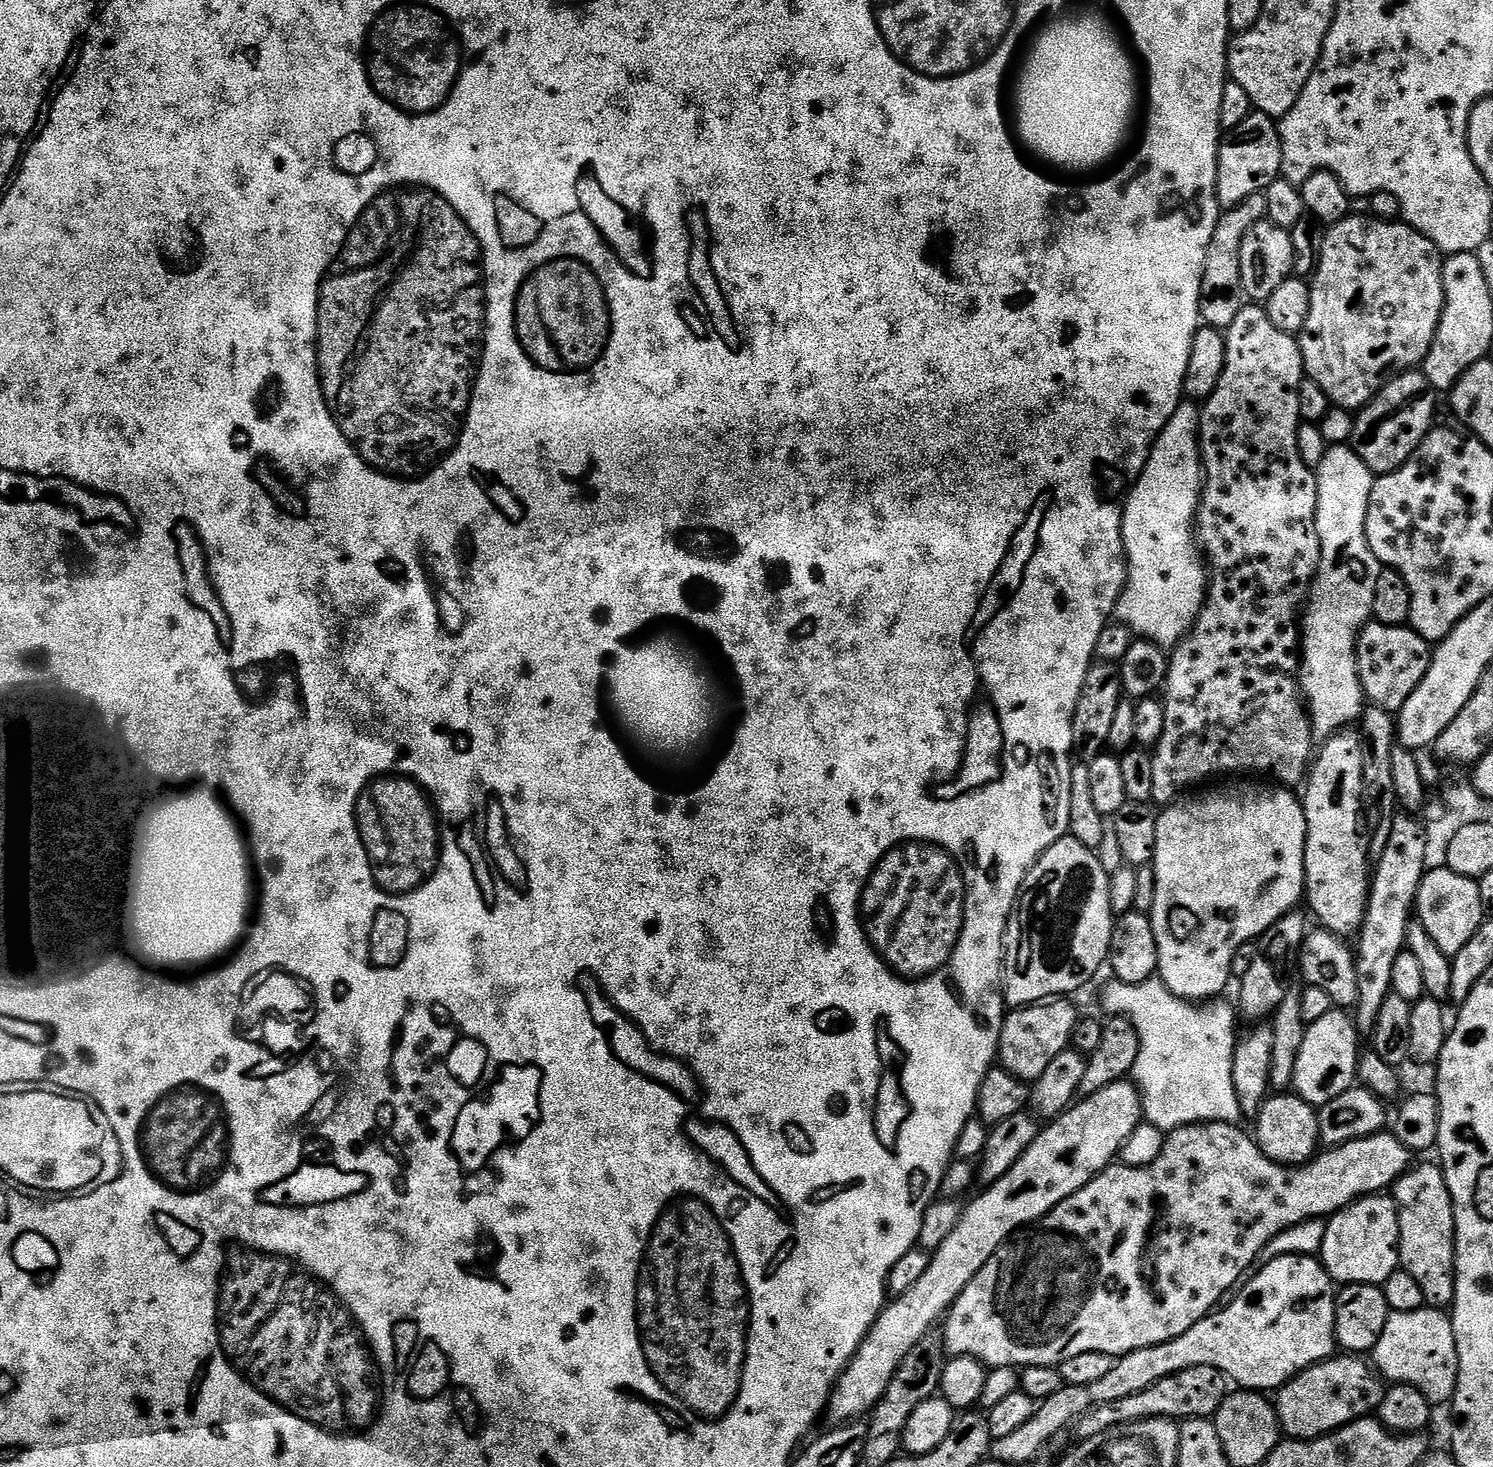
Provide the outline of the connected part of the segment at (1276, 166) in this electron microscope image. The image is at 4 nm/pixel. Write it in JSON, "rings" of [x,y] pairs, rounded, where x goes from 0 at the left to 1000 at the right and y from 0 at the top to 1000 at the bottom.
{"rings":[[[839,76],[832,83],[832,86],[825,88],[818,95],[816,105],[816,121],[814,122],[814,136],[818,142],[822,143],[835,138],[837,132],[847,131],[854,123],[858,122],[859,97],[855,82],[853,80]]]}

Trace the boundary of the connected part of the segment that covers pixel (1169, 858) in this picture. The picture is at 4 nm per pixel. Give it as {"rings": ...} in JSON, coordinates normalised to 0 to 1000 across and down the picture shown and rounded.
{"rings":[[[841,533],[844,534],[828,534],[826,537],[812,537],[810,540],[804,540],[802,543],[798,543],[799,541],[794,542],[792,544],[788,545],[786,547],[782,549],[775,556],[774,558],[774,576],[773,577],[773,585],[772,586],[771,591],[774,593],[774,606],[773,607],[773,618],[770,622],[772,626],[772,631],[773,631],[773,639],[776,642],[776,656],[777,656],[776,661],[776,667],[779,668],[780,671],[783,673],[783,675],[788,679],[791,679],[792,682],[798,682],[799,683],[809,683],[812,680],[816,680],[817,676],[820,673],[822,672],[823,668],[826,667],[825,664],[825,656],[827,656],[827,650],[829,648],[829,645],[833,643],[838,643],[841,641],[845,636],[849,633],[851,630],[856,628],[856,626],[859,626],[862,622],[866,621],[869,618],[868,616],[871,616],[872,611],[873,611],[873,580],[875,579],[875,566],[876,565],[876,561],[875,560],[875,555],[873,554],[873,549],[870,542],[868,543],[867,539],[863,539],[860,536],[850,536],[847,533]]]}

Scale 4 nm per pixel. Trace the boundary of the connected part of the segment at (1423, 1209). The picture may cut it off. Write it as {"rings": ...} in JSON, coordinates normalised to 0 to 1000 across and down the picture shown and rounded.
{"rings":[[[964,793],[944,796],[934,808],[938,824],[938,864],[952,877],[954,888],[957,892],[970,893],[975,881],[975,834],[971,811]]]}

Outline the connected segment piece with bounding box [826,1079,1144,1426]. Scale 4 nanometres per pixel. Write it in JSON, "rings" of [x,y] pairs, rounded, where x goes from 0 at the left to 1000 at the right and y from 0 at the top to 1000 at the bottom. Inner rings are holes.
{"rings":[[[752,736],[741,740],[741,743],[735,743],[735,746],[725,748],[723,751],[719,752],[715,757],[704,764],[689,782],[687,787],[685,787],[683,792],[673,802],[661,808],[658,810],[660,813],[654,818],[651,819],[648,823],[647,822],[645,824],[643,832],[636,840],[636,844],[634,844],[634,847],[631,847],[631,849],[628,849],[624,854],[620,868],[618,868],[618,871],[615,871],[615,874],[612,874],[612,877],[607,879],[605,883],[599,884],[590,894],[584,906],[580,909],[580,912],[576,915],[573,925],[563,937],[563,941],[555,954],[554,967],[557,967],[558,971],[565,972],[581,966],[591,954],[606,926],[615,918],[615,915],[618,915],[619,911],[626,906],[624,905],[627,902],[629,903],[633,899],[635,892],[643,884],[644,879],[647,879],[647,877],[654,870],[655,866],[658,866],[660,860],[663,860],[665,855],[672,848],[676,847],[678,843],[703,829],[712,818],[725,811],[725,808],[729,807],[736,799],[743,796],[749,789],[750,783],[754,778],[754,776],[757,776],[757,773],[760,773],[761,768],[764,766],[766,759],[764,742],[760,738]]]}

